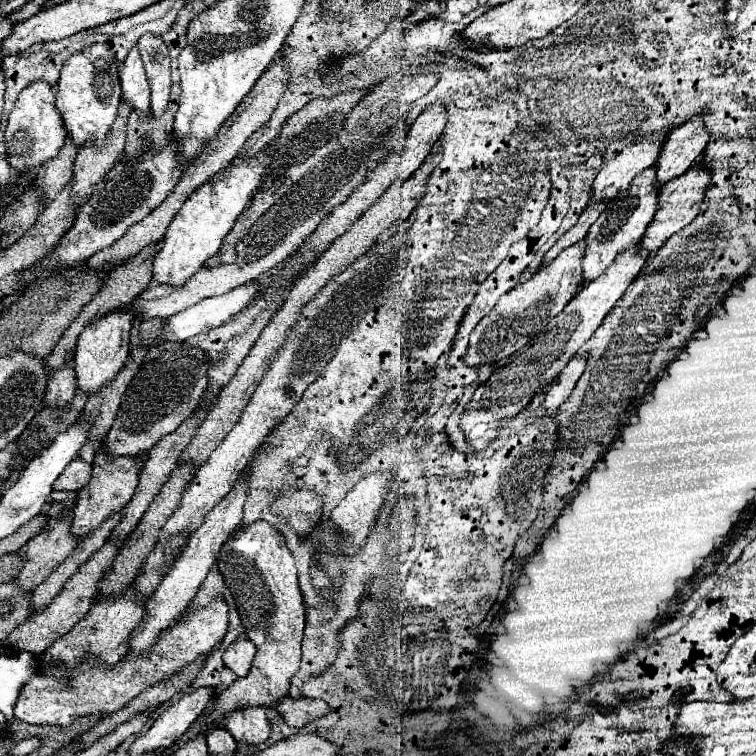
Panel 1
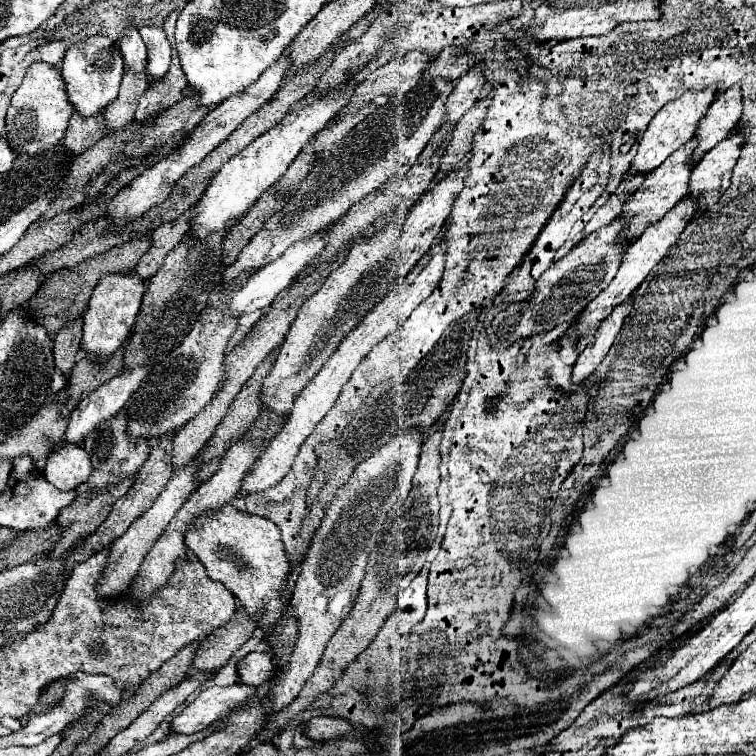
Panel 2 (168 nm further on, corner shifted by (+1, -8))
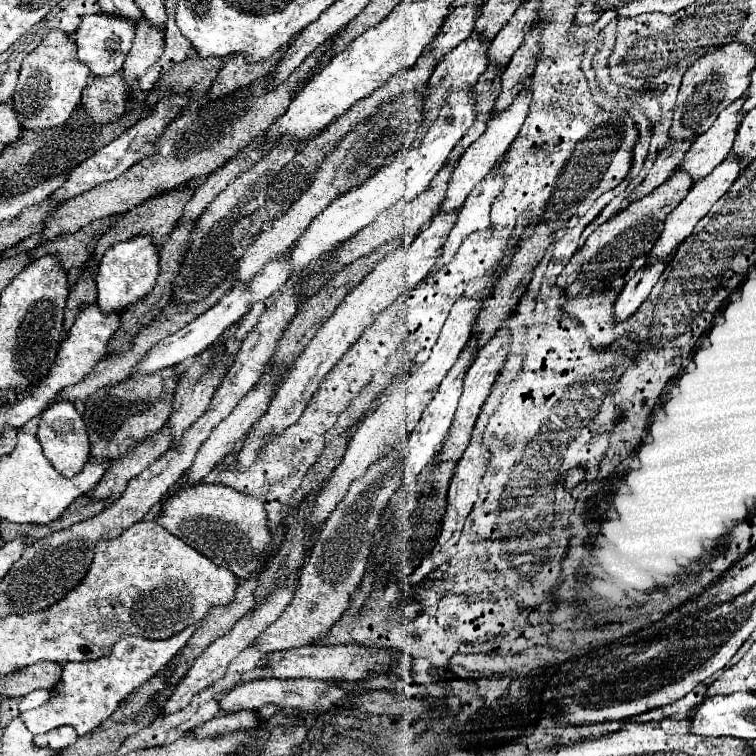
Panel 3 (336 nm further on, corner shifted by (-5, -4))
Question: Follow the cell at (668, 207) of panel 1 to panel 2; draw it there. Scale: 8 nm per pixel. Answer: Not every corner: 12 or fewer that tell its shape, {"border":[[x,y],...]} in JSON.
{"border":[[732,133],[702,157],[690,177],[700,209],[730,187],[744,135]]}

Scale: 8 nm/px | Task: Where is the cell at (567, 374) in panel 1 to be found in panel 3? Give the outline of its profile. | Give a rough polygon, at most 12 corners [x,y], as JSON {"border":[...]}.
{"border":[[668,259],[654,261],[624,285],[614,323],[630,319],[648,299]]}

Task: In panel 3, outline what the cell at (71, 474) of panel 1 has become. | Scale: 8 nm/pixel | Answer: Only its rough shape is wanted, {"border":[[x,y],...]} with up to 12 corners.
{"border":[[72,403],[42,411],[38,441],[66,479],[90,459],[86,425]]}

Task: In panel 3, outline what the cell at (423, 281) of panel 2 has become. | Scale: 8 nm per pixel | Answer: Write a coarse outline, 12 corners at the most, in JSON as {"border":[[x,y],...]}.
{"border":[[494,167],[458,213],[432,275],[454,259],[462,241],[490,225],[490,205],[502,189]]}

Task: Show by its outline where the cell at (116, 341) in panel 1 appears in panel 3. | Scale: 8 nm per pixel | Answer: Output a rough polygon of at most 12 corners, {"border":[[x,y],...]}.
{"border":[[116,243],[98,265],[98,309],[122,313],[152,293],[156,247]]}

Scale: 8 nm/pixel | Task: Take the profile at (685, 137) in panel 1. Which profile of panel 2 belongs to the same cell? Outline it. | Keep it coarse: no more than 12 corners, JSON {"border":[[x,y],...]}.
{"border":[[742,91],[716,97],[696,131],[696,161],[736,129]]}

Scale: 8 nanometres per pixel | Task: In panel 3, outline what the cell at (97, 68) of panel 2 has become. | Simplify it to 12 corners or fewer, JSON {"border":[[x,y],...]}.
{"border":[[86,15],[74,35],[94,77],[122,71],[136,27]]}

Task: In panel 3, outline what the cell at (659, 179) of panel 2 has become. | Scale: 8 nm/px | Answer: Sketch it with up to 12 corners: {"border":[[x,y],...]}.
{"border":[[744,97],[692,141],[678,169],[692,181],[728,157]]}

